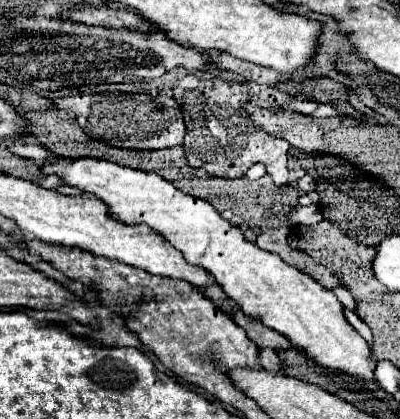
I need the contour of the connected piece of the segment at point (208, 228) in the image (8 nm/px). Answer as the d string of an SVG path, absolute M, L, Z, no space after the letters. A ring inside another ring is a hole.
M93 157L45 163L43 173L57 173L63 183L93 193L97 199L105 201L109 213L123 223L143 223L161 233L189 263L209 271L245 315L257 317L269 329L283 333L293 345L305 349L307 357L321 367L345 371L359 379L373 377L375 361L369 357L369 343L349 325L337 297L307 273L287 265L279 255L263 251L253 241L247 241L245 233L223 219L207 201L175 189L173 183L161 179L157 173L145 173Z

